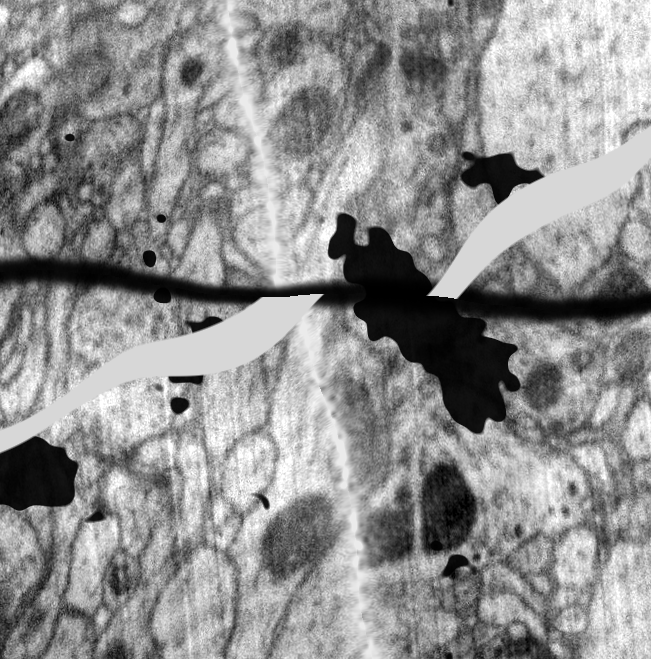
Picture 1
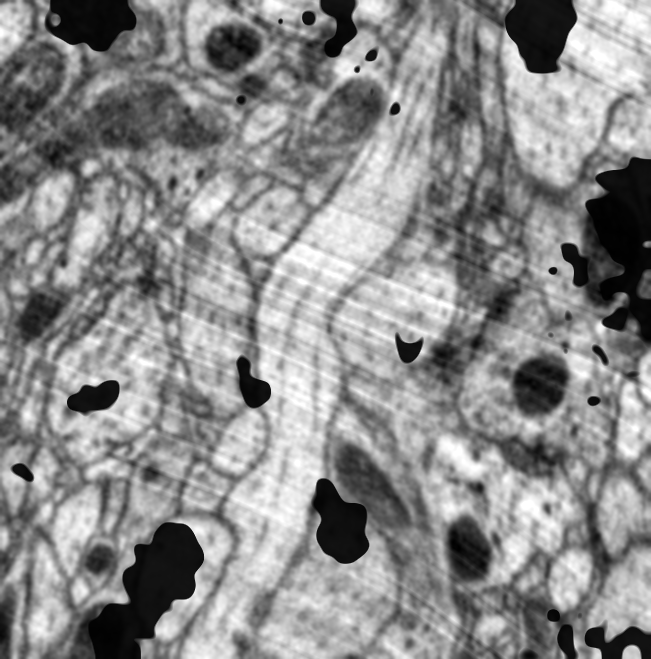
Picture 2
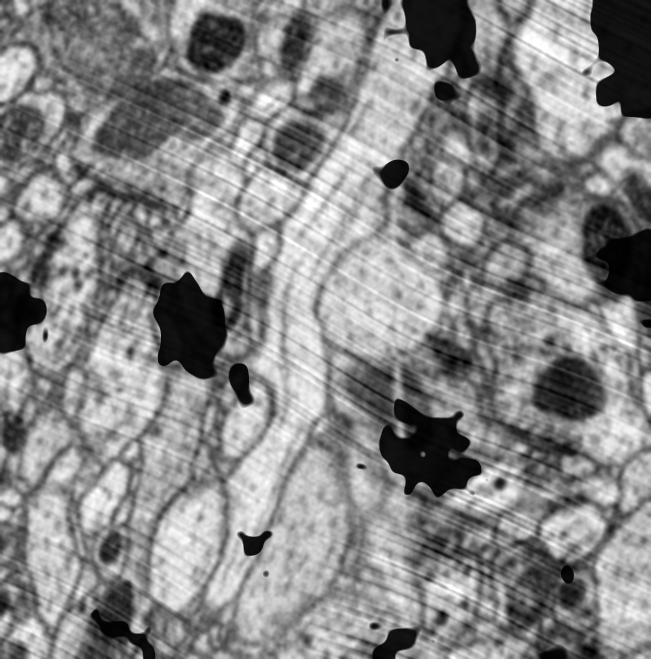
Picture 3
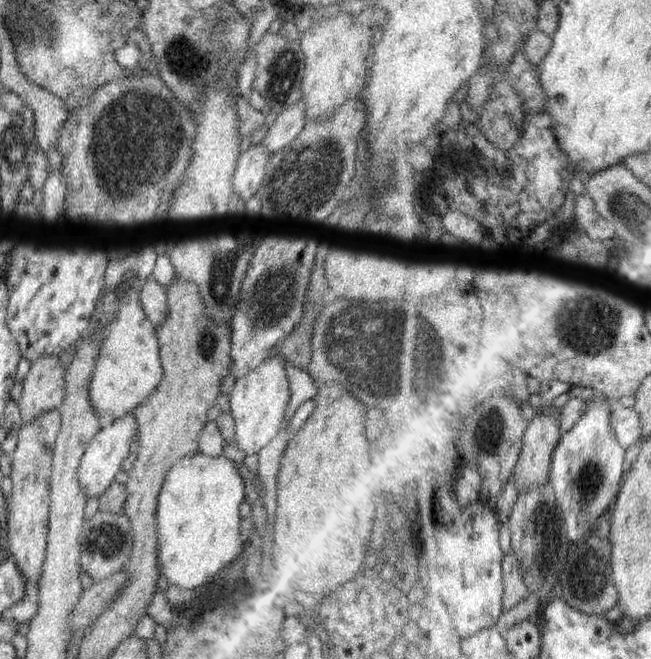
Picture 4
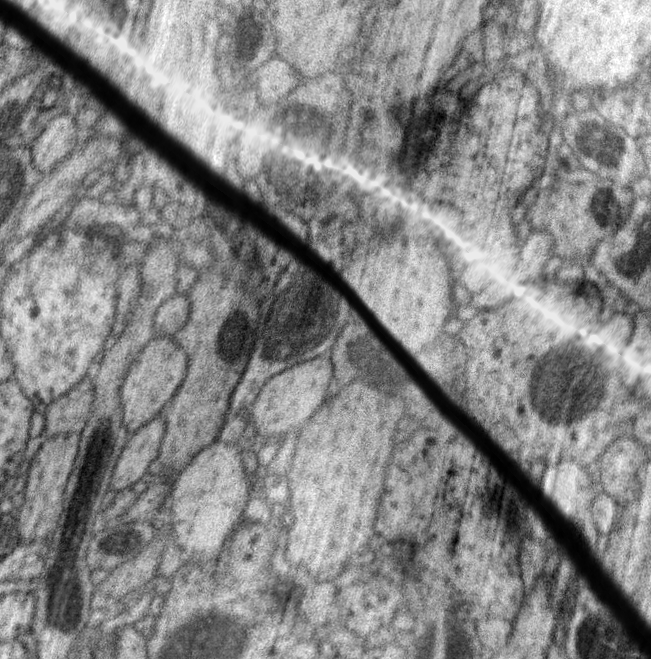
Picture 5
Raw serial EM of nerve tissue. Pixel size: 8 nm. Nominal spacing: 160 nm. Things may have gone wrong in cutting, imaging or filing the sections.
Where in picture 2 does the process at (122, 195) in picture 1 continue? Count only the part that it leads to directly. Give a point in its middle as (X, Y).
(131, 218)

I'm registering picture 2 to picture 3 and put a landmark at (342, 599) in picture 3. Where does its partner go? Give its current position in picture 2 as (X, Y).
(402, 622)

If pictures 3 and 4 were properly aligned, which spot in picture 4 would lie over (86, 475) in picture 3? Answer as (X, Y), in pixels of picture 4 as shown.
(75, 448)

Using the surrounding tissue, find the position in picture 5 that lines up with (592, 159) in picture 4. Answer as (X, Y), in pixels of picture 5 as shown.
(566, 116)

